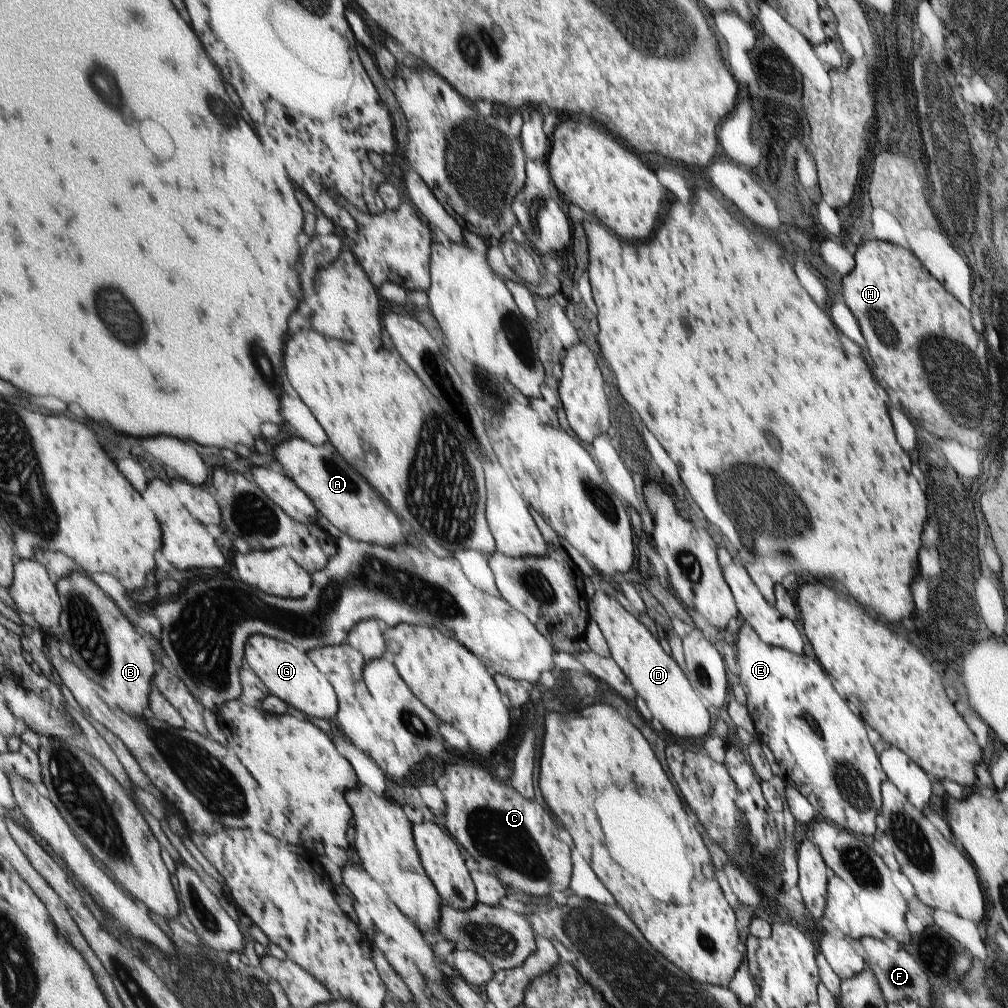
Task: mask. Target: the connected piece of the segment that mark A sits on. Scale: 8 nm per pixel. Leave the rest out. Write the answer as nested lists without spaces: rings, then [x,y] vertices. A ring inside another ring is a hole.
[[[286,435],[274,453],[286,467],[287,475],[314,500],[321,514],[346,535],[385,547],[404,544],[406,538],[398,516],[386,506],[380,494],[370,488],[364,475],[356,472],[347,458],[334,448],[332,442],[318,446],[309,440]]]

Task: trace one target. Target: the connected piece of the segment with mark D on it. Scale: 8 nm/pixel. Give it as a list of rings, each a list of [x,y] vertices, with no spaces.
[[[596,586],[594,598],[592,600],[588,599],[588,604],[591,619],[596,621],[604,638],[607,640],[611,658],[618,663],[622,672],[632,683],[637,695],[652,710],[656,720],[662,722],[664,728],[668,732],[672,732],[674,736],[678,736],[678,738],[702,738],[702,736],[706,736],[708,730],[710,730],[710,714],[708,714],[706,706],[702,704],[702,700],[694,692],[695,688],[692,688],[692,684],[686,678],[685,672],[680,668],[681,666],[662,649],[659,641],[646,629],[646,626],[626,611],[613,596],[606,596],[606,592],[600,589],[600,586]]]

